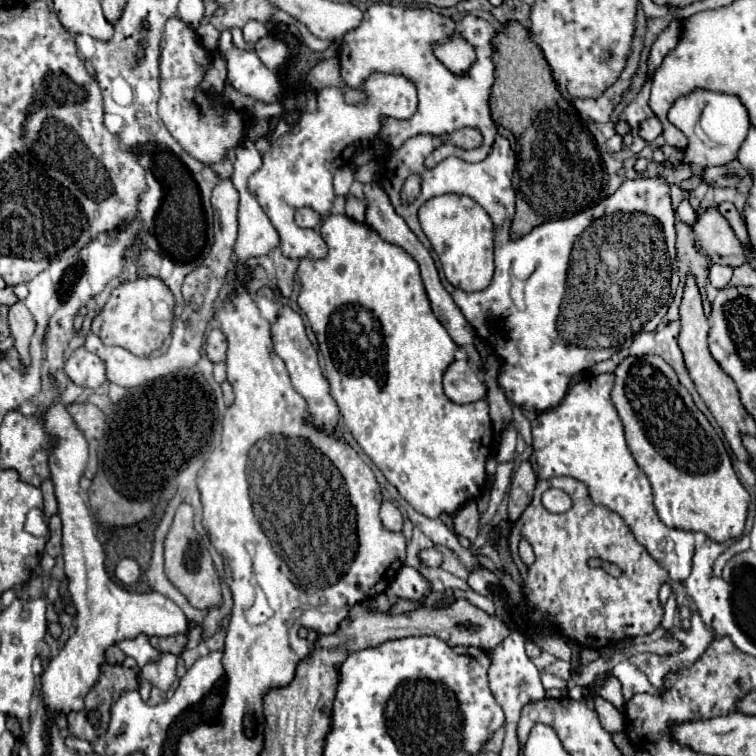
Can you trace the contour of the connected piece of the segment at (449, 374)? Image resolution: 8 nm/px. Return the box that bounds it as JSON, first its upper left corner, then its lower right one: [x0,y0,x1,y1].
[444,358,486,404]

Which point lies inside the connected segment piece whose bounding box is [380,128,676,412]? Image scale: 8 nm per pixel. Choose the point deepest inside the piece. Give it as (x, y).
(618, 268)

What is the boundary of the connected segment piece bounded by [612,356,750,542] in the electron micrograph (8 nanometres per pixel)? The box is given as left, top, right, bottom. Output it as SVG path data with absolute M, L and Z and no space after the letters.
M628 356L614 370L616 384L612 390L612 402L624 422L626 442L636 464L648 476L654 490L654 506L660 520L670 528L682 528L692 532L704 532L716 542L728 538L740 538L746 524L746 512L750 504L748 490L740 484L730 456L710 426L706 416L696 408L690 392L678 382L676 372L660 356Z

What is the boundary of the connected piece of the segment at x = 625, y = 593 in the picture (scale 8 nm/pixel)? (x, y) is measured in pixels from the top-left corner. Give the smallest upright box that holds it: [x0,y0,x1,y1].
[510,476,668,650]

